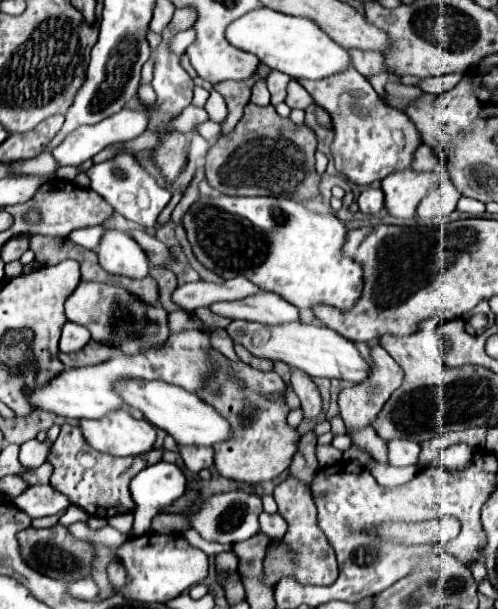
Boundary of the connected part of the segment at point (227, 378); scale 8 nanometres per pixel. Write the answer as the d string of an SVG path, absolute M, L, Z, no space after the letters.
M231 362L229 372L221 370L213 382L219 382L221 394L201 394L201 398L219 410L233 426L233 438L223 444L215 444L215 468L221 476L247 482L261 484L267 480L275 480L283 474L291 458L297 450L299 436L293 428L287 426L287 406L285 400L269 402L259 396L259 392L279 392L285 388L285 382L277 372L261 372L243 362Z

